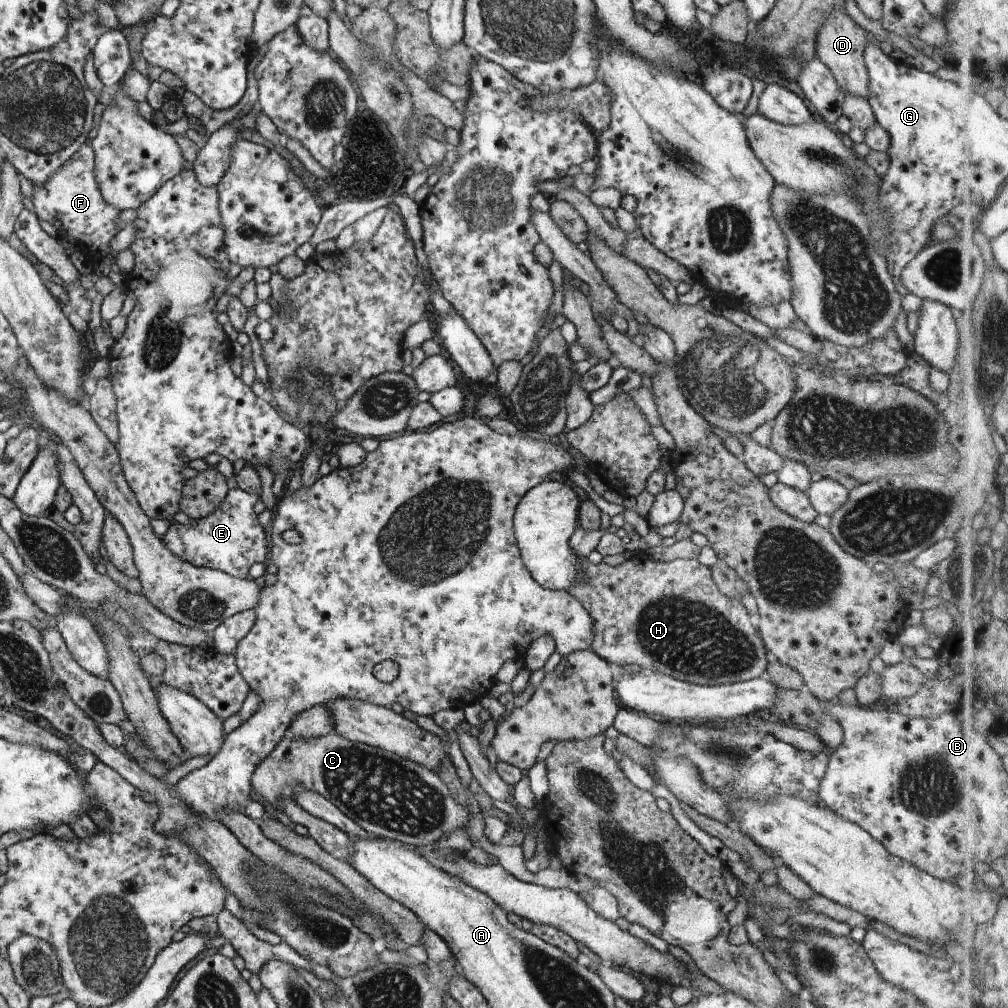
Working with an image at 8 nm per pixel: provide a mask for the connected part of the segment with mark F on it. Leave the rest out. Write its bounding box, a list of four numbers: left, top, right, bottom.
[31,146,120,268]

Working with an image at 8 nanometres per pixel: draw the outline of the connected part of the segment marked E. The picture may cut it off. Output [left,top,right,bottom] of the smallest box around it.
[161,488,270,579]

